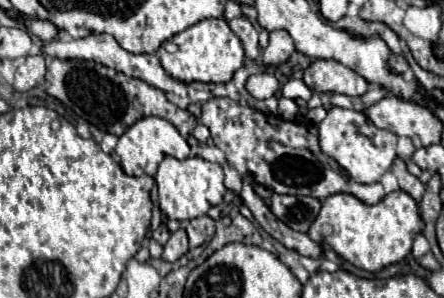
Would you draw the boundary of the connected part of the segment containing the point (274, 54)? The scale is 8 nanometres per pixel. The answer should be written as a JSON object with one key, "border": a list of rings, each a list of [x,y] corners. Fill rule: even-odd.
{"border":[[[271,31],[269,33],[269,45],[263,49],[261,61],[269,67],[283,65],[289,61],[293,51],[295,51],[295,45],[293,45],[287,31]]]}

